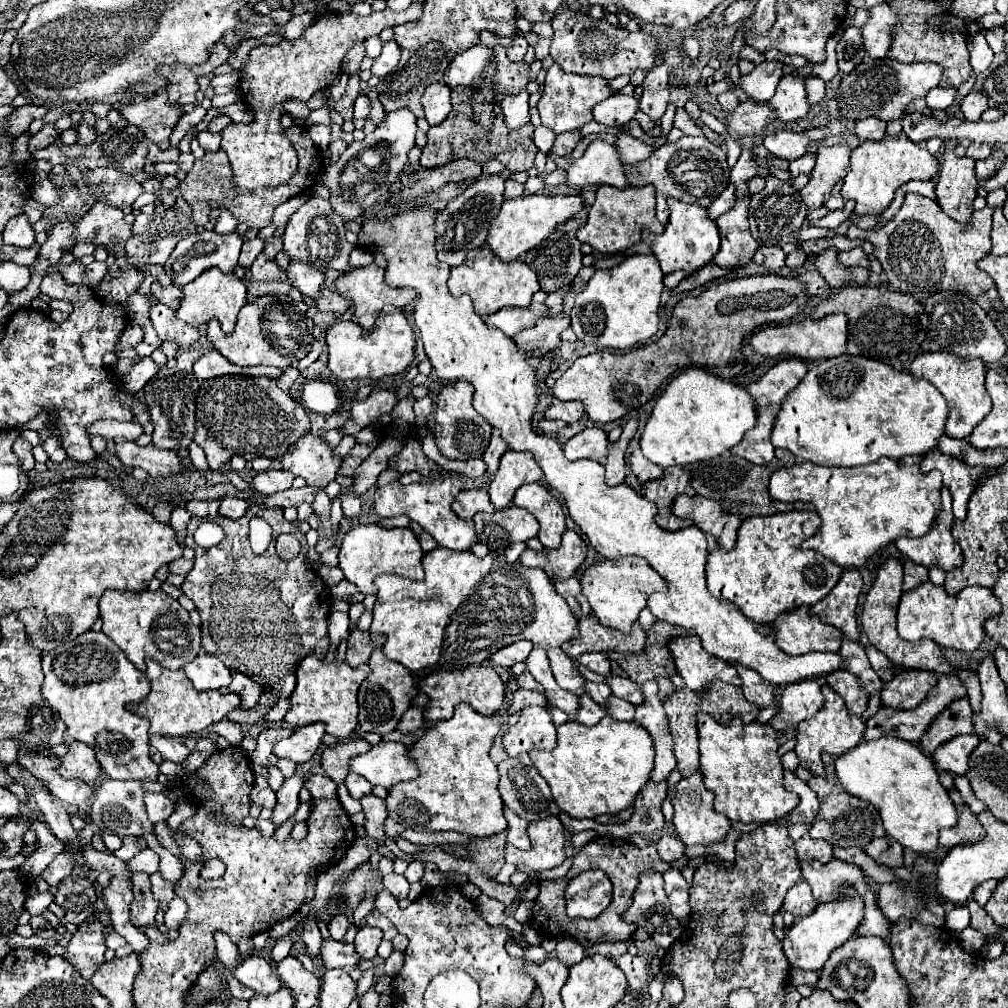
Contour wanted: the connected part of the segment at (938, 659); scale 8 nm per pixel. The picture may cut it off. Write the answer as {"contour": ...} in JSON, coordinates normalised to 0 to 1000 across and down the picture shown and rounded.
{"contour":[[[881,555],[873,563],[865,584],[859,590],[857,606],[853,612],[855,624],[861,630],[861,636],[869,644],[873,644],[887,660],[897,660],[899,664],[915,664],[915,666],[927,666],[927,668],[944,668],[946,662],[940,660],[933,642],[927,636],[915,634],[909,638],[903,638],[891,630],[891,626],[889,626],[889,602],[893,598],[893,592],[895,592],[895,561],[891,555]]]}

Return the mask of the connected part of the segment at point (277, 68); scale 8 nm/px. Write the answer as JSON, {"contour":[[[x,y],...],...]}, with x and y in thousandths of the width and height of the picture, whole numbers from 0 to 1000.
{"contour":[[[409,3],[403,11],[391,13],[387,9],[381,9],[377,13],[367,13],[365,17],[357,17],[351,13],[335,14],[321,13],[315,15],[315,19],[312,21],[310,27],[306,27],[302,31],[300,37],[296,37],[294,41],[286,41],[282,39],[276,45],[256,45],[248,51],[248,59],[246,64],[238,70],[238,82],[236,82],[236,92],[238,98],[242,100],[244,106],[248,106],[253,112],[252,121],[242,127],[237,127],[237,122],[230,122],[220,130],[220,148],[224,150],[226,158],[228,158],[228,166],[230,166],[230,182],[234,191],[246,191],[252,188],[270,188],[276,184],[286,182],[286,178],[294,172],[294,150],[288,144],[286,136],[282,134],[280,126],[278,126],[278,116],[280,116],[280,100],[282,98],[294,98],[294,100],[306,100],[312,92],[327,86],[335,74],[337,74],[337,61],[343,55],[343,51],[353,43],[353,41],[361,41],[363,37],[369,35],[377,35],[379,29],[397,25],[397,23],[405,23],[405,21],[413,21],[419,15],[419,5]]]}

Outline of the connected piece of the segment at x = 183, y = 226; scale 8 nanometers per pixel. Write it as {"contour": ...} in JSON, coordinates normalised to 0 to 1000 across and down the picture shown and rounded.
{"contour":[[[175,197],[175,201],[171,205],[163,205],[157,203],[153,207],[151,213],[135,213],[133,221],[131,221],[131,235],[125,239],[123,247],[125,247],[125,259],[129,265],[139,265],[145,261],[155,261],[155,263],[163,263],[173,247],[173,243],[181,237],[185,237],[187,233],[190,233],[194,229],[194,223],[190,219],[190,211],[188,205],[185,205],[183,197]]]}

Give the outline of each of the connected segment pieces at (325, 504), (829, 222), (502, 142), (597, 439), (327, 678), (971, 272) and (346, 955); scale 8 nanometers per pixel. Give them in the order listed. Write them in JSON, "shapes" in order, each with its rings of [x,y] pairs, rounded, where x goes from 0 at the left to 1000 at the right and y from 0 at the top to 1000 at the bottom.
{"shapes":[[[[315,487],[315,489],[313,489],[310,503],[312,503],[312,509],[313,509],[315,513],[319,513],[319,517],[325,515],[325,509],[327,509],[327,495],[325,495],[325,491],[323,491],[321,487]]],[[[839,199],[839,205],[835,209],[825,209],[821,211],[817,217],[813,219],[808,219],[804,223],[810,223],[810,225],[817,225],[817,227],[829,227],[835,219],[841,217],[841,213],[847,209],[847,199]]],[[[454,86],[448,88],[448,110],[446,114],[433,126],[427,126],[425,130],[425,142],[419,148],[419,156],[417,156],[417,164],[419,166],[435,166],[438,162],[446,162],[450,158],[470,158],[470,160],[484,160],[484,158],[494,158],[506,172],[510,170],[524,170],[528,168],[530,156],[534,152],[532,144],[530,144],[530,124],[524,122],[518,128],[514,128],[514,132],[506,132],[506,128],[502,128],[502,124],[498,124],[498,112],[494,112],[494,104],[492,108],[492,122],[488,130],[480,130],[476,124],[470,124],[468,116],[466,116],[466,86]]],[[[583,424],[575,428],[560,441],[562,455],[565,457],[573,457],[573,455],[597,457],[601,453],[601,447],[603,447],[603,432],[593,424]]],[[[313,650],[304,652],[294,666],[294,684],[288,689],[288,705],[282,709],[282,717],[286,723],[292,721],[302,721],[308,717],[321,717],[323,719],[323,727],[331,729],[335,733],[343,733],[349,729],[349,725],[355,719],[355,695],[353,695],[353,688],[357,678],[367,670],[367,660],[361,658],[353,664],[349,664],[347,660],[339,658],[321,658],[319,654],[315,654]]],[[[899,193],[895,207],[871,229],[855,229],[849,223],[841,225],[841,235],[857,235],[867,243],[867,253],[875,261],[881,281],[903,291],[911,299],[919,299],[923,293],[933,289],[958,291],[964,299],[970,293],[986,285],[982,273],[970,267],[970,259],[984,249],[982,227],[984,227],[984,205],[966,209],[966,215],[958,223],[950,223],[946,217],[935,211],[935,205],[915,193]]],[[[321,932],[319,934],[317,951],[321,953],[323,961],[333,961],[333,959],[349,961],[357,953],[355,945],[351,945],[351,938],[335,936],[331,932]]]]}

